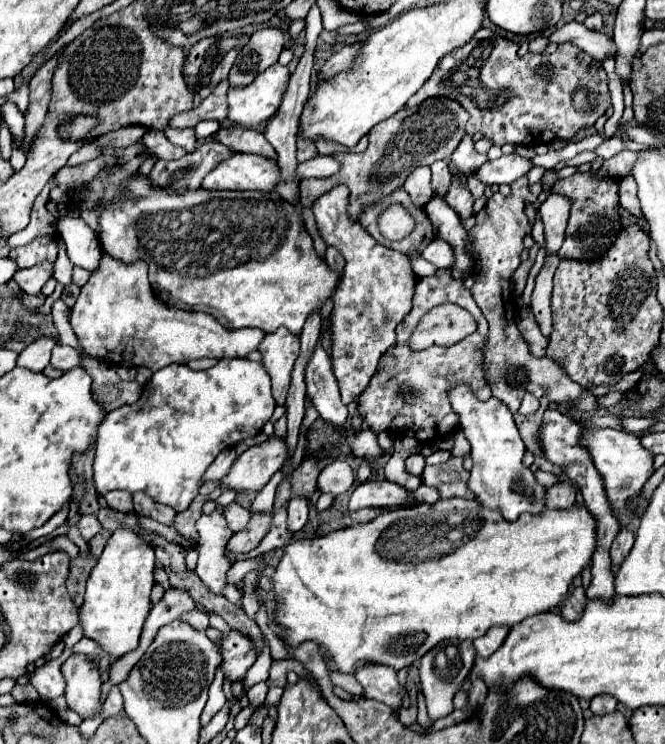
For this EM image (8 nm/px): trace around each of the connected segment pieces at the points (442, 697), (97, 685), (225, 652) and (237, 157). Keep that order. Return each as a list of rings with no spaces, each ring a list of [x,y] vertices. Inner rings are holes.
[[[453,641],[453,643],[441,643],[435,649],[431,649],[423,659],[421,659],[421,685],[423,685],[423,695],[427,701],[427,713],[431,721],[443,719],[453,711],[453,697],[455,693],[463,687],[463,681],[469,677],[473,663],[475,663],[475,649],[471,641]],[[441,653],[445,653],[445,657],[441,657]]]
[[[71,655],[63,663],[61,671],[67,683],[63,695],[69,709],[77,711],[85,719],[101,711],[101,677],[99,671],[85,659],[85,655]]]
[[[231,631],[223,643],[221,643],[221,669],[223,675],[235,683],[235,681],[243,681],[245,673],[249,671],[249,667],[255,663],[257,655],[255,655],[255,645],[249,637]]]
[[[233,153],[233,157],[225,159],[223,163],[219,163],[209,175],[207,179],[203,179],[201,187],[207,191],[273,191],[279,183],[279,165],[277,161],[271,163],[271,159],[263,159],[261,155],[243,155],[243,153]]]

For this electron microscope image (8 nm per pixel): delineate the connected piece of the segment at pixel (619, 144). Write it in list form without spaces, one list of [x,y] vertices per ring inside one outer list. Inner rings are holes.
[[[611,137],[611,139],[607,139],[607,141],[603,141],[597,149],[593,149],[599,157],[603,157],[603,159],[609,159],[609,157],[613,157],[613,155],[617,155],[621,149],[625,147],[625,141],[623,139],[617,139],[617,137]]]

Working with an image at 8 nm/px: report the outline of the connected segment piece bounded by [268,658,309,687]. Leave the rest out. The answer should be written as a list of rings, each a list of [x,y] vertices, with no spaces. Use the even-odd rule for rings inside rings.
[[[296,659],[273,660],[268,681],[271,685],[285,687],[289,670],[296,672],[300,677],[309,676],[303,664]]]

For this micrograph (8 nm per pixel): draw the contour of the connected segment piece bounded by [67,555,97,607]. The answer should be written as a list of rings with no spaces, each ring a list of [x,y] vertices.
[[[79,555],[77,559],[71,561],[71,571],[69,571],[69,577],[67,577],[67,591],[69,591],[71,601],[77,607],[81,607],[81,603],[83,603],[83,583],[89,577],[95,563],[97,563],[97,559],[93,555],[89,555],[85,559]]]

